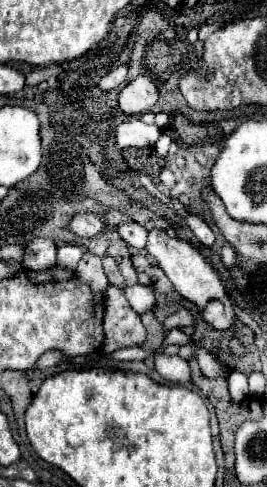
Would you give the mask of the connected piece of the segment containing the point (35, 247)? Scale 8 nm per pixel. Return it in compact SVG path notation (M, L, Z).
M33 238L23 248L23 268L25 270L43 270L55 266L55 254L57 246L51 238Z

